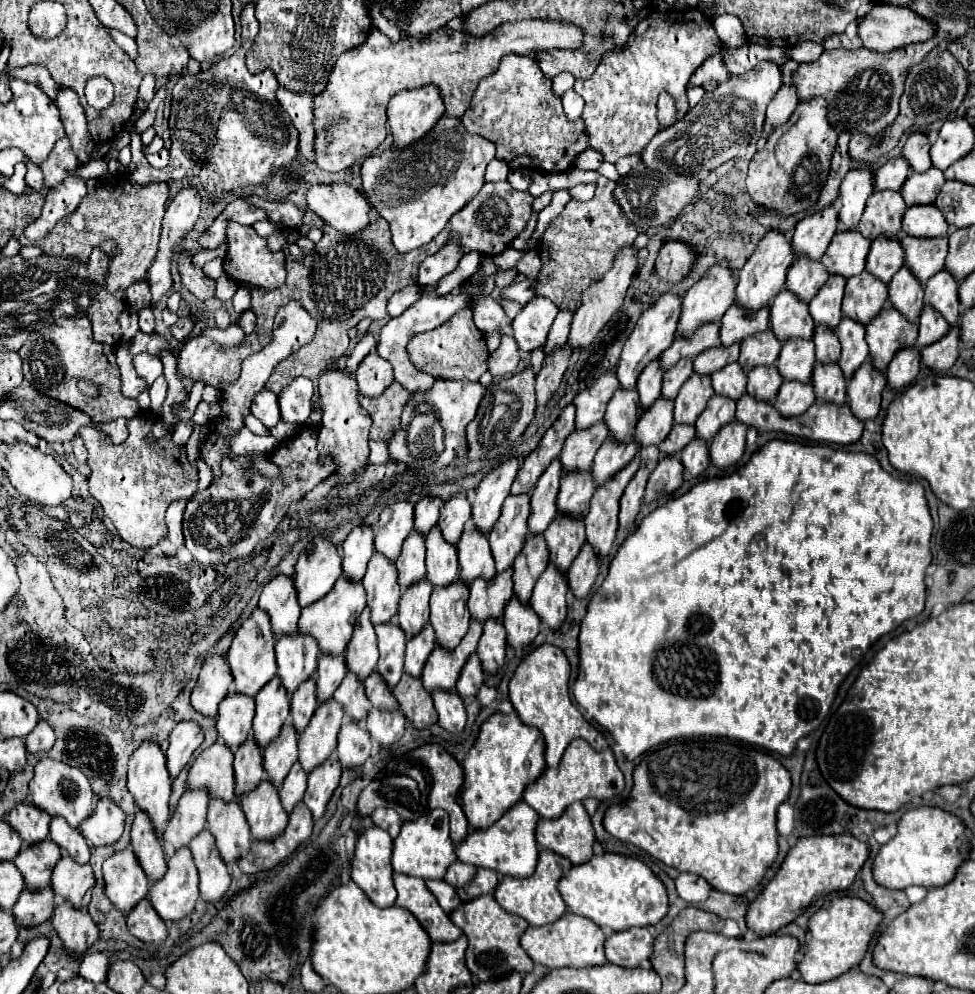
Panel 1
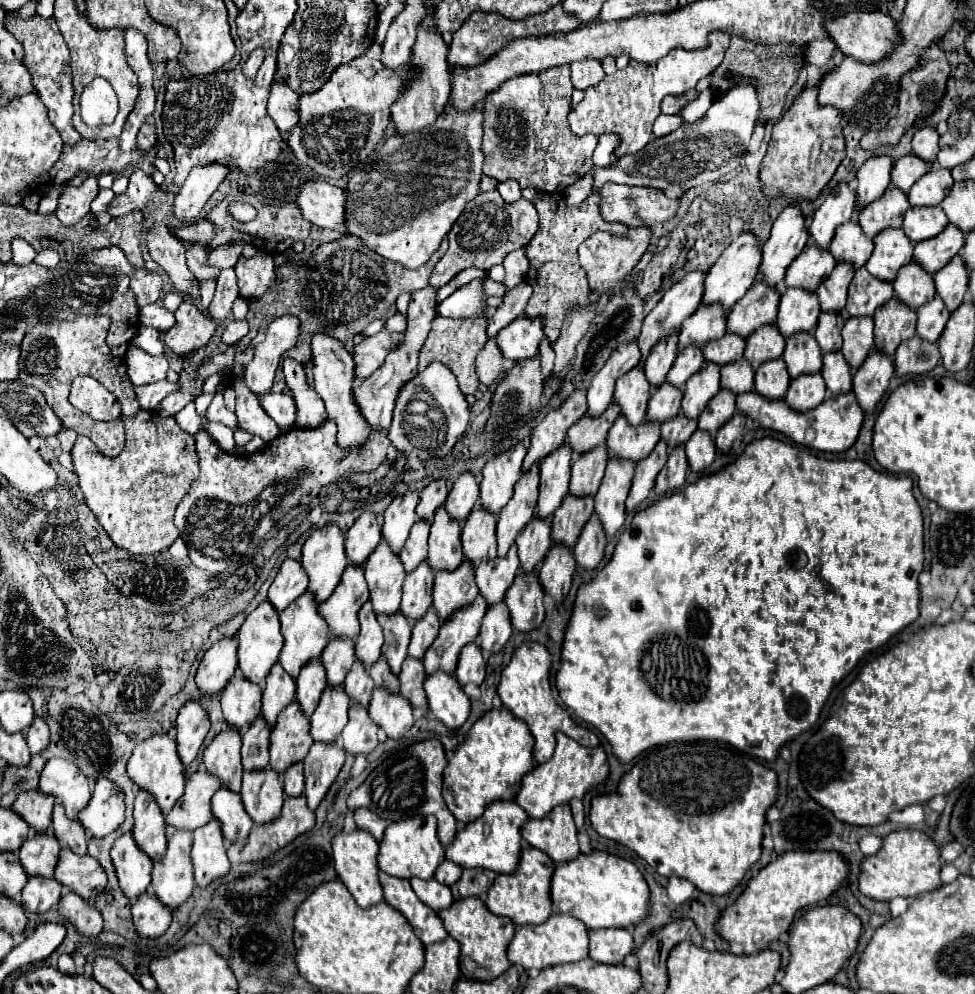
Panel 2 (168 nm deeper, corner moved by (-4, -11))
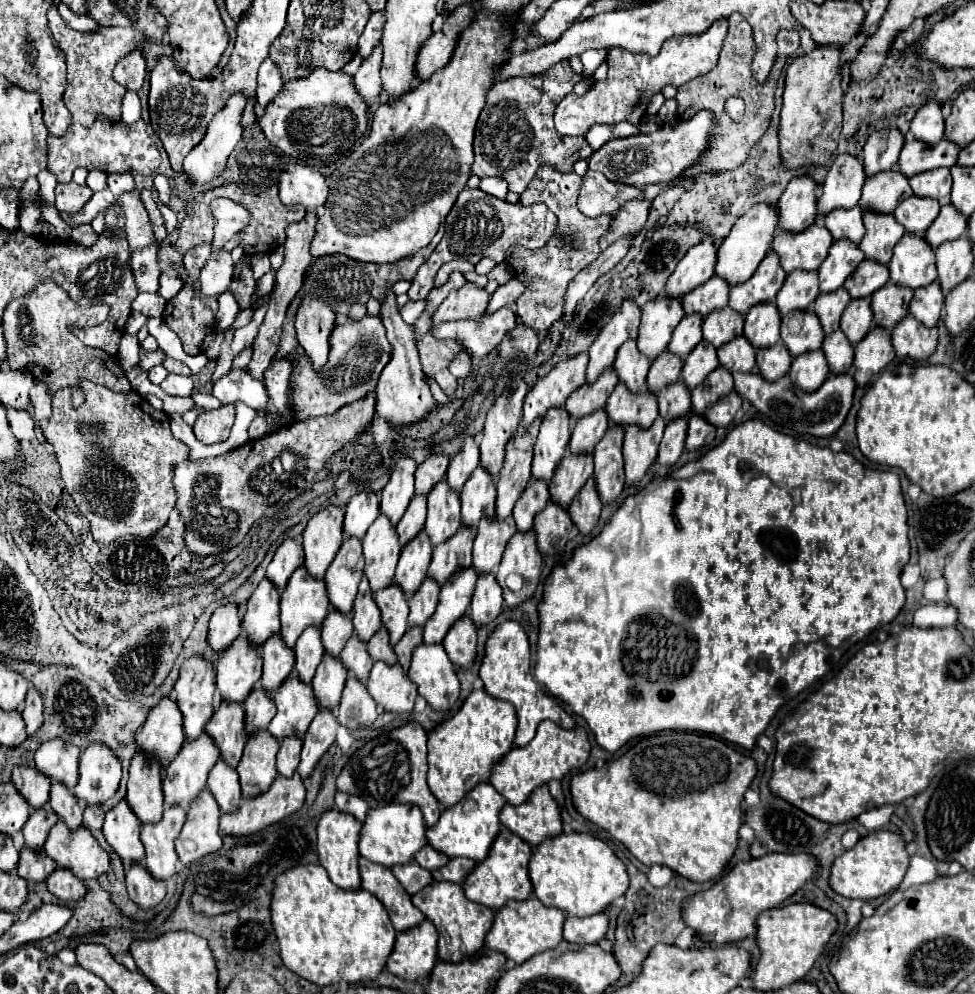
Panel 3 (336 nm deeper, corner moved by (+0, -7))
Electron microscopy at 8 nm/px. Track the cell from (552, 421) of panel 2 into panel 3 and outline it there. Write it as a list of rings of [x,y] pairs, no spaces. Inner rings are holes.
[[[580,354],[556,364],[550,374],[540,378],[538,384],[526,394],[522,422],[530,426],[534,420],[542,420],[550,408],[562,408],[566,398],[586,382],[586,364],[588,354]]]

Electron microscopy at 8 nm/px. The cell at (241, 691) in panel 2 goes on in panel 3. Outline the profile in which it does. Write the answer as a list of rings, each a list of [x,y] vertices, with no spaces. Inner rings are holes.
[[[236,638],[218,662],[216,688],[224,702],[242,704],[258,684],[260,676],[262,650],[250,646],[244,638]]]

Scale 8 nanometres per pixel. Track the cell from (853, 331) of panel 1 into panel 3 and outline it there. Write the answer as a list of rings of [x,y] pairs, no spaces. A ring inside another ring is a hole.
[[[858,298],[848,304],[842,314],[840,330],[846,334],[850,344],[858,344],[872,328],[872,310],[870,298]]]

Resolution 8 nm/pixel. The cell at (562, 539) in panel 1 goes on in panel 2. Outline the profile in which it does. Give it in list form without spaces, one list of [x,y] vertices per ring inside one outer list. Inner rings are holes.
[[[568,494],[558,510],[552,514],[552,538],[554,542],[562,542],[572,548],[578,540],[582,526],[588,522],[594,512],[594,504],[590,496],[574,496]]]

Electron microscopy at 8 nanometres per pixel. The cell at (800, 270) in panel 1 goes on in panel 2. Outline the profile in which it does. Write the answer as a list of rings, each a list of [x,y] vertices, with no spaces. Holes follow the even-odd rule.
[[[810,242],[804,246],[802,254],[798,254],[798,258],[786,268],[784,284],[814,292],[822,278],[826,278],[834,270],[834,266],[836,260],[830,250],[822,250],[818,248],[818,244]]]

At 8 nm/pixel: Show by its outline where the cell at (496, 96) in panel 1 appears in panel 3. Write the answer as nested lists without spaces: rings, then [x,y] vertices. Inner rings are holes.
[[[568,60],[556,62],[544,74],[498,80],[488,90],[486,106],[478,118],[472,172],[480,178],[500,176],[508,182],[510,192],[522,194],[544,164],[566,174],[578,160],[590,160],[594,150],[584,136],[570,138],[554,130],[554,110],[578,80],[582,74],[574,74]]]

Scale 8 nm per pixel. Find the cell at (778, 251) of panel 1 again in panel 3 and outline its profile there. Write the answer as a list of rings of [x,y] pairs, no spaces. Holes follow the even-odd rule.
[[[810,176],[790,180],[778,200],[778,228],[798,234],[816,222],[816,182]]]

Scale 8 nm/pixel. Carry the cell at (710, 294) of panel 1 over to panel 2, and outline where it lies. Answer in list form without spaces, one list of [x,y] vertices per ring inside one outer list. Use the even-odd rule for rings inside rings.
[[[742,232],[738,238],[730,242],[730,246],[722,252],[718,262],[708,270],[706,284],[704,284],[704,298],[702,302],[712,304],[720,302],[726,312],[732,310],[732,306],[748,292],[748,288],[756,282],[758,268],[762,264],[762,244],[752,232]]]

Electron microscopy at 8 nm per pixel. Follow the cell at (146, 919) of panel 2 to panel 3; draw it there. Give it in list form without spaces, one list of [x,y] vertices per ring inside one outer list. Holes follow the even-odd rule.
[[[134,864],[126,874],[128,896],[144,910],[156,908],[166,896],[166,884],[154,880],[142,864]]]

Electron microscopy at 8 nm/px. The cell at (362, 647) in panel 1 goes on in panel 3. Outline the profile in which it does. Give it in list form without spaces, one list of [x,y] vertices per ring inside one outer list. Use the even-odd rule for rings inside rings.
[[[366,578],[358,586],[358,596],[356,596],[356,602],[354,602],[350,618],[354,622],[356,636],[362,638],[362,642],[368,642],[382,626],[380,610],[378,610],[376,602],[374,602],[374,596],[370,592],[370,586],[368,586]]]

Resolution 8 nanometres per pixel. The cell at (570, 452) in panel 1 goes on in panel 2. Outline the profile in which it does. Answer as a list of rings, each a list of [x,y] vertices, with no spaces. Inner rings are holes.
[[[612,402],[604,414],[600,414],[600,416],[584,414],[584,418],[580,418],[574,426],[570,426],[568,444],[574,448],[574,454],[582,454],[586,448],[604,444],[606,434],[610,430],[614,418],[618,416],[618,412],[620,412],[620,406],[616,402]]]

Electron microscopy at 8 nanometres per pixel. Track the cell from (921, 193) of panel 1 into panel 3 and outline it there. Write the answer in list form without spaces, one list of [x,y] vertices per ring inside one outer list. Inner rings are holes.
[[[936,168],[930,172],[922,172],[914,178],[910,178],[910,186],[916,196],[920,198],[946,198],[950,196],[952,188],[952,176],[950,168]]]

